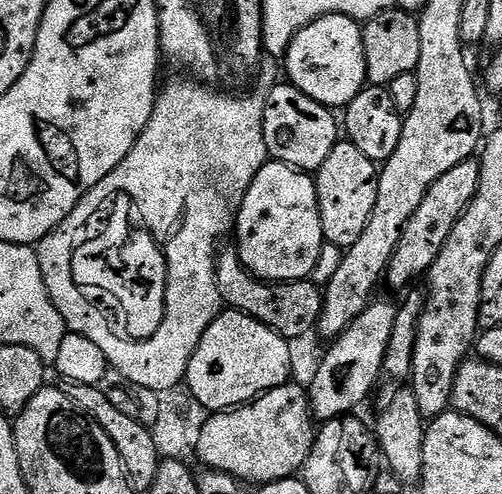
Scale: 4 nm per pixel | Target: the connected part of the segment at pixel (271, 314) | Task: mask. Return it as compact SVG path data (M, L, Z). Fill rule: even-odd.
M234 253L225 254L218 259L215 268L224 307L253 316L288 340L303 338L318 327L323 311L323 290L314 282L264 282L262 278L248 272Z

